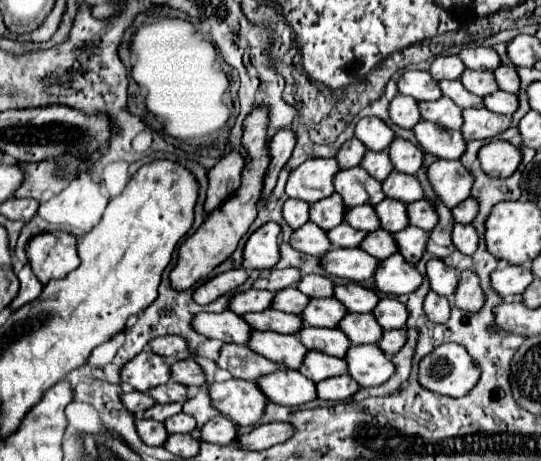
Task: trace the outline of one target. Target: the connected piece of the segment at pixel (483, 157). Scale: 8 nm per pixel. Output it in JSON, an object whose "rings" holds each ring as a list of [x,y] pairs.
{"rings":[[[493,140],[479,150],[481,168],[493,178],[509,178],[519,168],[521,160],[521,146],[515,146],[505,140]]]}

